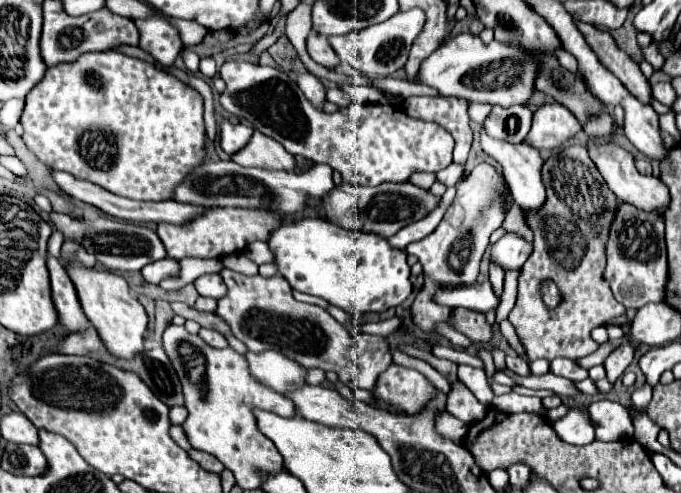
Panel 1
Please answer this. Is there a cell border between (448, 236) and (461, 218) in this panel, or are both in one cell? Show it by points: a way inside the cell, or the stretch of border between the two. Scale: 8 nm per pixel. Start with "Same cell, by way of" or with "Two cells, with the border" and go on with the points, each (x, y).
Same cell, by way of (457, 228)

